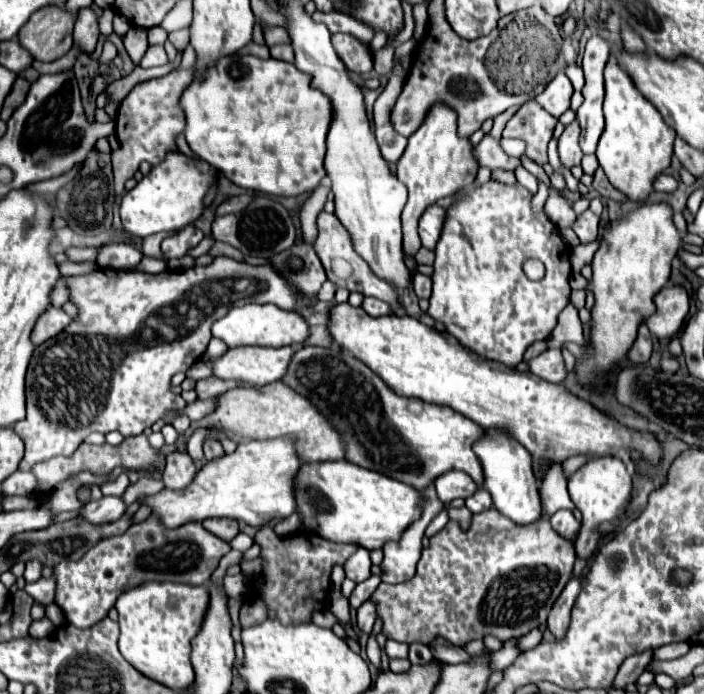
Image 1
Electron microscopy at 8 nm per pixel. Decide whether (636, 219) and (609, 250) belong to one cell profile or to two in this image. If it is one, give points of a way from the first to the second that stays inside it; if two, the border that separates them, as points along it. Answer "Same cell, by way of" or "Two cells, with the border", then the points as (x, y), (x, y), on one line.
Same cell, by way of (627, 238)

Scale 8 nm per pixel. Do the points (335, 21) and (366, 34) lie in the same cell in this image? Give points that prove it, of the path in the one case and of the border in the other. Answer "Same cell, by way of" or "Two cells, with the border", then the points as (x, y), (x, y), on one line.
Same cell, by way of (350, 24)

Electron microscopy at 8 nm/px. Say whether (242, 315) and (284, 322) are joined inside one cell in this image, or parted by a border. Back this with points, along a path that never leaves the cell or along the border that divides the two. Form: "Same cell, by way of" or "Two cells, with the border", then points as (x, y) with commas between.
Same cell, by way of (264, 320)

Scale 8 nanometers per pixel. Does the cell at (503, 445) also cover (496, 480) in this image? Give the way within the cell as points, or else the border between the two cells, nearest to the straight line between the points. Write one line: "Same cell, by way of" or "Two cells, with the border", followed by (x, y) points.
Same cell, by way of (500, 463)

